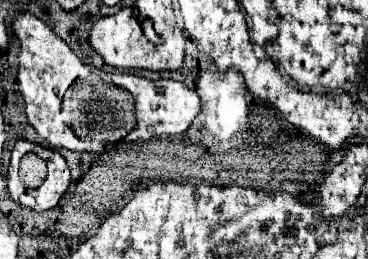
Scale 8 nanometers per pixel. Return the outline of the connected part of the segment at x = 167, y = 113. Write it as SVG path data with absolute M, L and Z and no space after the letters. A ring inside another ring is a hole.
M115 75L115 83L127 91L131 91L135 99L135 115L137 115L137 127L125 137L124 142L148 141L159 135L173 135L173 133L183 133L189 129L197 113L201 111L201 101L199 95L185 87L179 81L165 79L165 91L161 81L151 81L143 79L137 75ZM147 129L147 131L145 131ZM147 133L147 135L145 135Z

